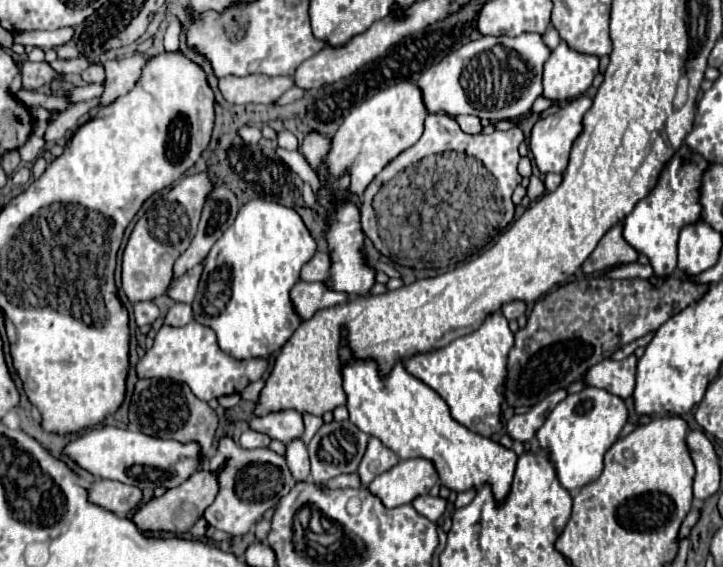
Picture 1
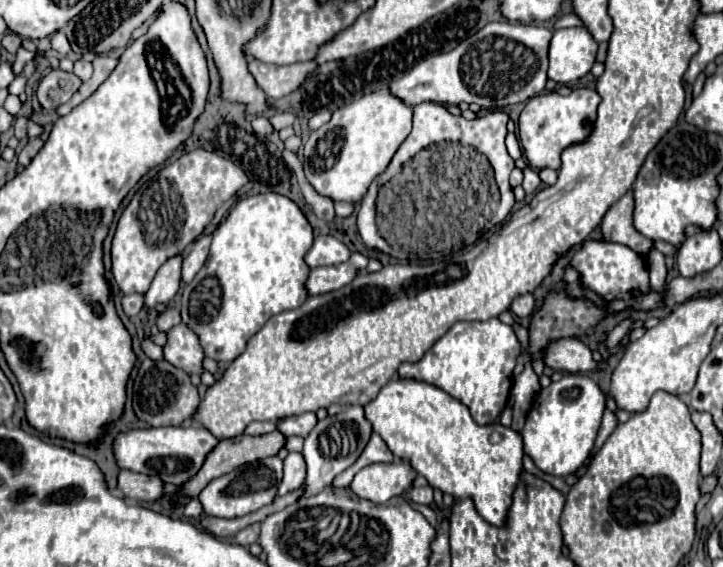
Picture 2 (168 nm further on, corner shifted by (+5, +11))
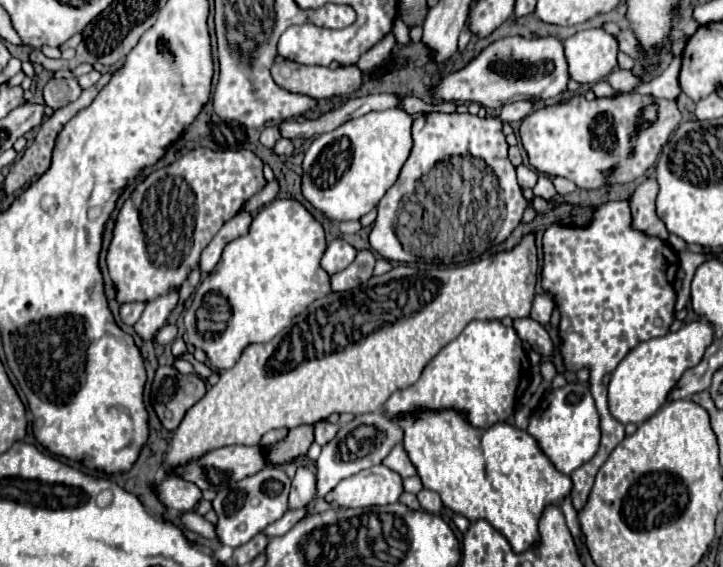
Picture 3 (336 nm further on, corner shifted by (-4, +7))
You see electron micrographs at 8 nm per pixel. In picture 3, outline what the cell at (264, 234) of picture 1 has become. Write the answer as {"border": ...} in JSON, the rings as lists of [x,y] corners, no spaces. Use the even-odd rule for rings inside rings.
{"border":[[[276,198],[268,206],[260,208],[252,218],[246,236],[238,236],[226,244],[222,260],[216,268],[198,284],[194,300],[184,314],[186,334],[194,348],[202,348],[218,370],[232,368],[242,350],[254,342],[268,342],[282,332],[294,316],[308,308],[314,300],[324,298],[330,292],[330,276],[320,268],[320,258],[326,250],[324,228],[316,218],[296,200]]]}

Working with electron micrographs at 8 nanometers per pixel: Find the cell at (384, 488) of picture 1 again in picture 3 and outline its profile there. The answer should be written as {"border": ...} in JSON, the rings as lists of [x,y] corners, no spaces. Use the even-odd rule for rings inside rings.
{"border":[[[378,464],[374,468],[362,470],[338,484],[326,500],[336,502],[344,508],[364,508],[364,506],[386,506],[398,502],[404,492],[402,476],[398,472]]]}

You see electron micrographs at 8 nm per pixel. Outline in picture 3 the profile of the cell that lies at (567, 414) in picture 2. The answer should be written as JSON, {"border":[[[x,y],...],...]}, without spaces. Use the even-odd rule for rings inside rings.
{"border":[[[570,382],[564,388],[556,388],[548,396],[544,396],[534,410],[528,434],[538,442],[542,452],[550,458],[550,462],[560,470],[562,474],[572,474],[582,464],[590,462],[594,454],[598,452],[598,410],[594,406],[592,392],[586,384]]]}

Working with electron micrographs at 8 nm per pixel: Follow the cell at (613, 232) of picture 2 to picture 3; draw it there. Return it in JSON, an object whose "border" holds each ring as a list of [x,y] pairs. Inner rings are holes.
{"border":[[[654,178],[644,180],[630,198],[630,210],[632,210],[632,228],[646,234],[660,238],[662,242],[668,242],[668,232],[662,220],[656,216],[656,194],[658,184]]]}

